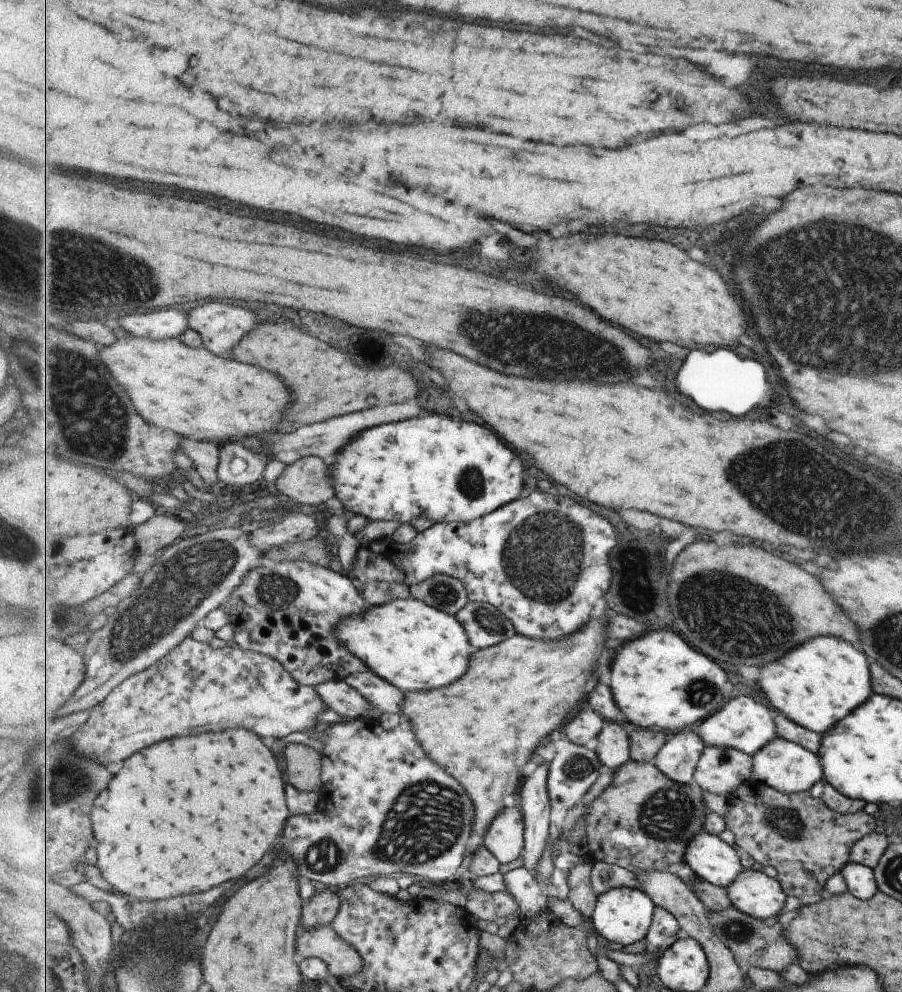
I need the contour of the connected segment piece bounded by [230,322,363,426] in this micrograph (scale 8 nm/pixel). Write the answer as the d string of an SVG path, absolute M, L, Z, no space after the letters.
M291 322L257 326L257 330L251 336L243 338L243 342L235 346L230 357L267 368L283 376L291 384L295 404L289 408L287 416L295 426L315 424L363 410L363 368L357 368L357 364L351 362L349 354L337 348L333 350L333 346L307 334Z

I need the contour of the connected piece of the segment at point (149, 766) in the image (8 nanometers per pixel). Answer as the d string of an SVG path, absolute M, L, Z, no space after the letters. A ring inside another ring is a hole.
M229 728L227 732L221 732L221 734L203 734L203 736L191 736L191 738L177 738L171 742L159 742L159 744L135 754L135 758L129 758L125 762L125 766L121 768L121 772L113 778L111 786L107 786L101 796L95 800L95 808L92 810L91 818L96 836L97 867L102 878L111 884L115 892L127 899L167 900L167 898L175 898L177 894L205 892L205 890L211 890L215 886L221 886L225 882L243 878L255 864L259 864L263 860L263 856L267 854L267 850L271 848L271 844L275 842L275 838L279 836L279 832L283 830L287 816L289 816L289 808L285 802L285 782L281 778L277 758L273 756L271 748L263 742L263 738L257 736L255 732L245 730L245 728ZM173 774L179 776L179 782L193 782L193 784L189 784L187 792L181 792L179 802L173 802L173 796L171 796L173 784L169 778Z

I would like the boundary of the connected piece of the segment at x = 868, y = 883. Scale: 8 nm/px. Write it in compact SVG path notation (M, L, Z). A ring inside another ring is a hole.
M847 862L847 866L843 866L839 870L839 874L841 874L842 882L845 883L847 891L855 898L867 900L873 894L878 893L873 871L868 866Z

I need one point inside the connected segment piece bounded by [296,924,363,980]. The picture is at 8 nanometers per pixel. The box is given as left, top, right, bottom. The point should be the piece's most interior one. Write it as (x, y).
(323, 942)

